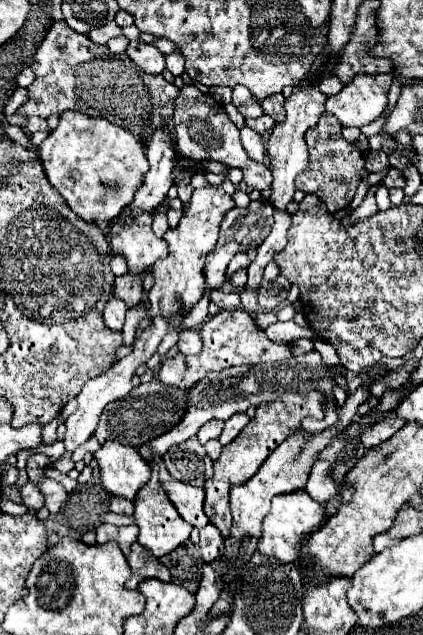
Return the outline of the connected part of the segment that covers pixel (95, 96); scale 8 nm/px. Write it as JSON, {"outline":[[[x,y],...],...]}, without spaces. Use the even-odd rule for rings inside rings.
{"outline":[[[54,22],[42,44],[38,46],[30,68],[36,74],[36,80],[28,86],[28,100],[18,108],[18,114],[24,116],[42,116],[48,118],[52,114],[62,114],[64,110],[74,110],[80,114],[86,114],[90,118],[106,118],[108,122],[122,126],[124,130],[130,130],[140,138],[140,142],[146,146],[148,134],[152,130],[168,130],[172,138],[172,146],[176,150],[176,134],[172,126],[172,114],[174,114],[174,102],[180,90],[172,84],[166,82],[162,74],[152,76],[142,72],[130,58],[128,54],[112,54],[108,46],[98,46],[94,44],[88,36],[76,34],[66,22]]]}

